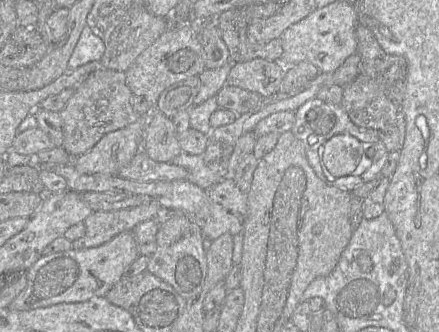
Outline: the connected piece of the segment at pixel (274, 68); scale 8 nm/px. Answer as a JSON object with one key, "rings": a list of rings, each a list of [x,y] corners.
{"rings":[[[255,58],[233,63],[226,84],[268,97],[279,92],[285,71],[279,61]]]}

